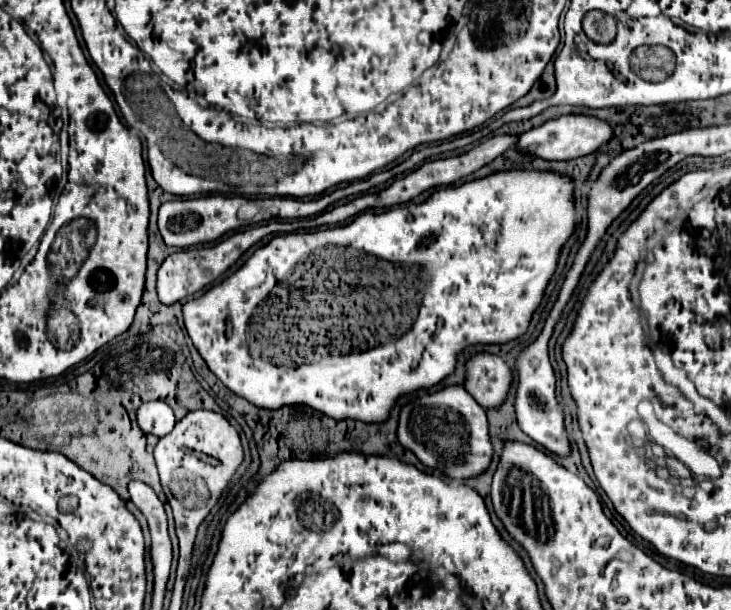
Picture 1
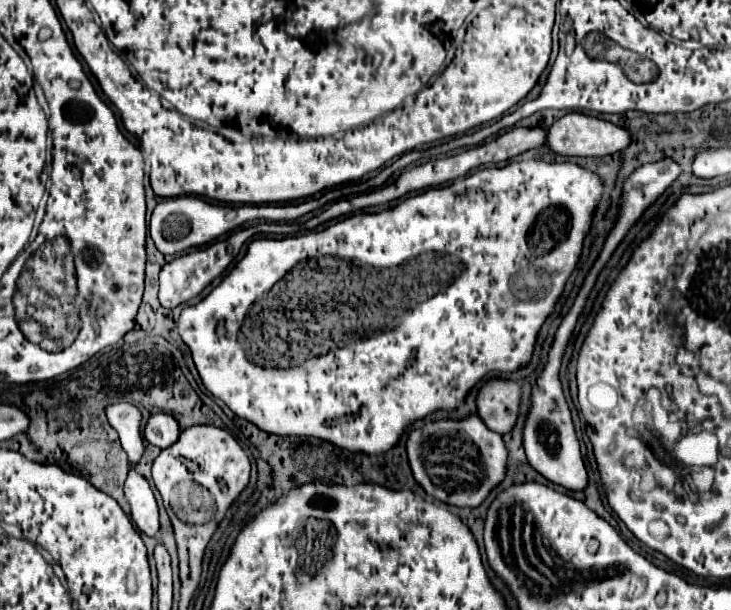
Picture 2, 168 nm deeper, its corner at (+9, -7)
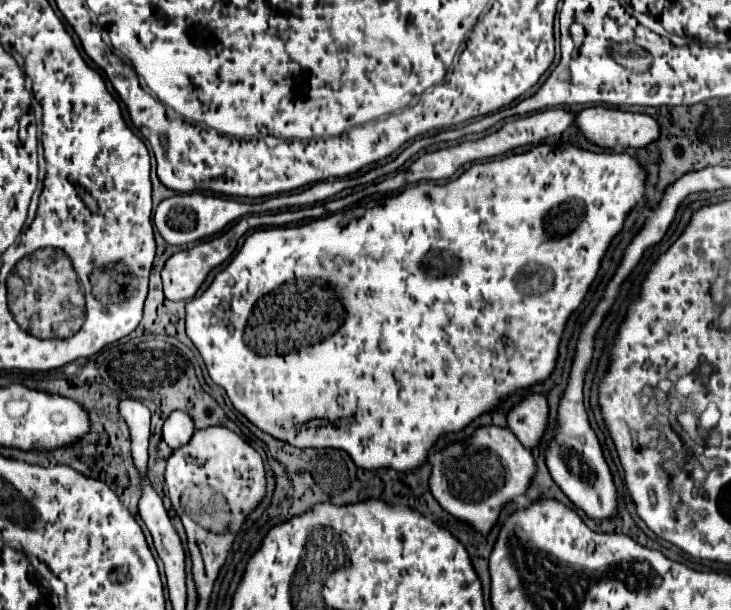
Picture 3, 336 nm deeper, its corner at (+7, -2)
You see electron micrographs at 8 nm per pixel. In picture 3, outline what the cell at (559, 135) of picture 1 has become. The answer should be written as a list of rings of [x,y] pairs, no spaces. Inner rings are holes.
[[[591,106],[577,114],[575,122],[581,132],[603,148],[643,148],[651,142],[657,142],[661,136],[661,128],[649,114],[635,114],[635,112],[623,112],[619,108],[607,108],[607,106]]]

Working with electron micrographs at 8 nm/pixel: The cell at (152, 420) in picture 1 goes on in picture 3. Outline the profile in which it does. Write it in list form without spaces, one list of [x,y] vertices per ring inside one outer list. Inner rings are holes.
[[[173,412],[165,426],[163,426],[163,440],[173,448],[181,448],[185,446],[191,438],[193,438],[193,432],[195,432],[195,424],[193,424],[193,418],[187,414],[187,412]]]

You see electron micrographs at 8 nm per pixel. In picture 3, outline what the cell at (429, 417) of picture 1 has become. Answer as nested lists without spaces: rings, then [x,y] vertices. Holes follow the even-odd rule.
[[[483,426],[467,442],[451,444],[443,458],[431,458],[431,492],[445,512],[469,524],[475,532],[487,536],[507,502],[527,492],[537,472],[535,456],[507,428]]]

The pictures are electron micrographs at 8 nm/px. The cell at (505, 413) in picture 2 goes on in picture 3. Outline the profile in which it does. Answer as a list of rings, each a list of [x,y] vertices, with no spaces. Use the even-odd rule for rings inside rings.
[[[529,394],[521,404],[517,404],[507,414],[507,424],[511,432],[527,446],[537,448],[547,424],[549,424],[549,404],[541,394]]]

